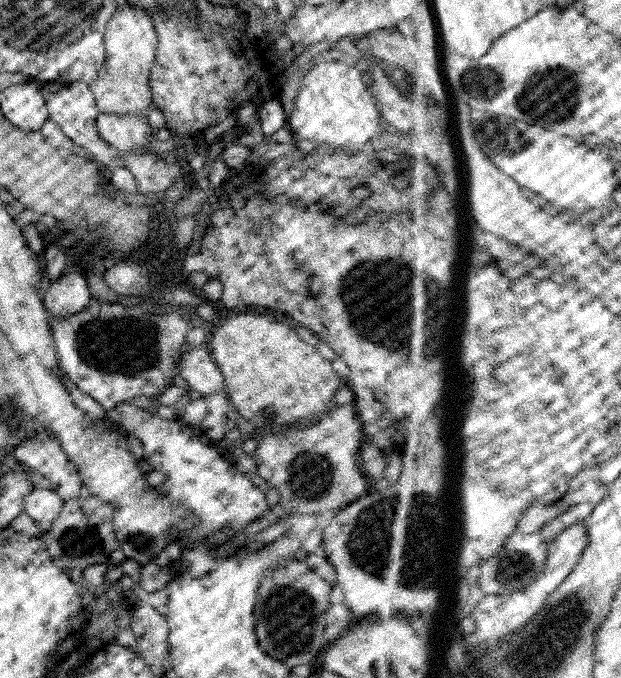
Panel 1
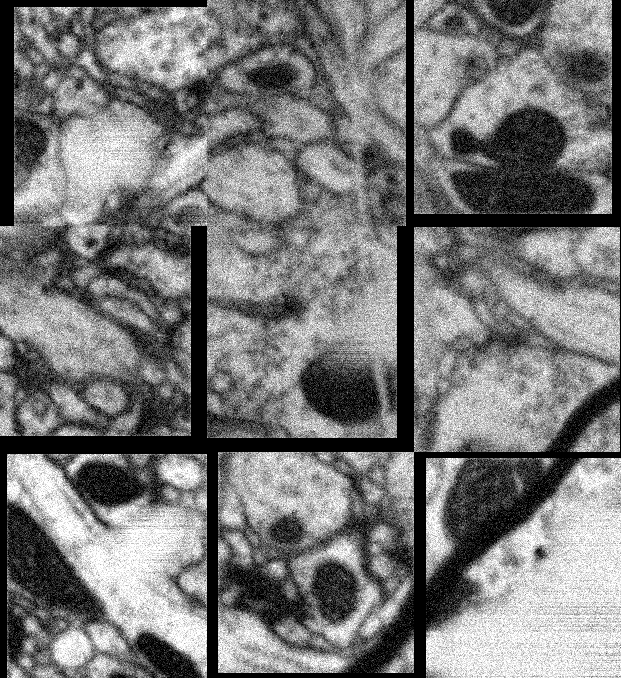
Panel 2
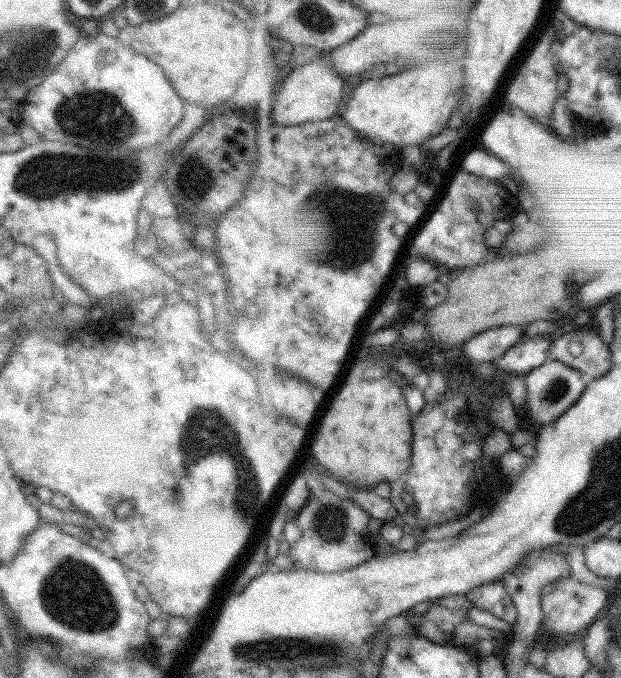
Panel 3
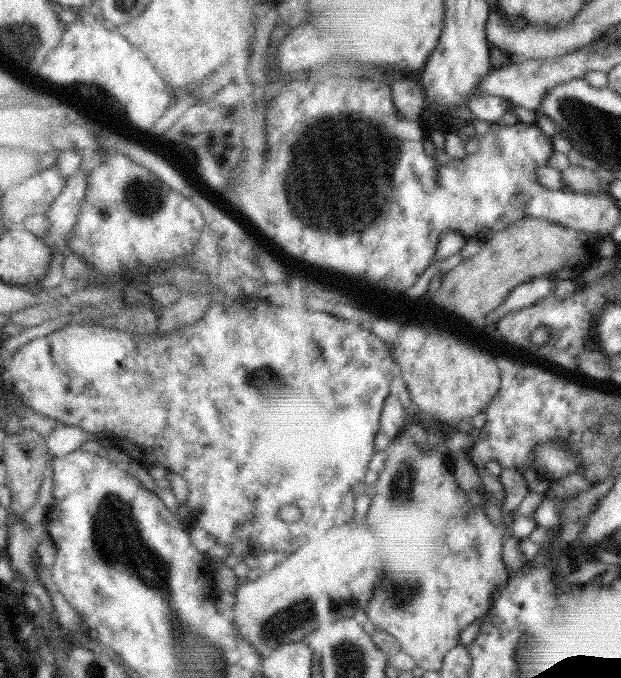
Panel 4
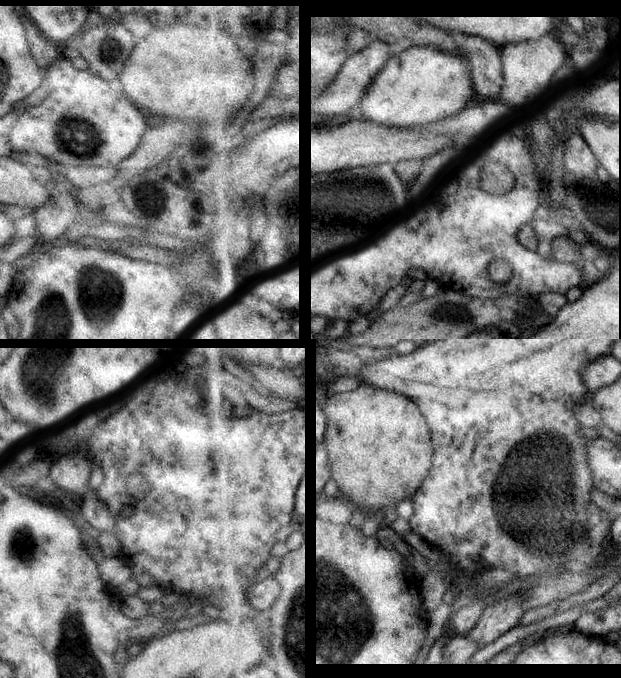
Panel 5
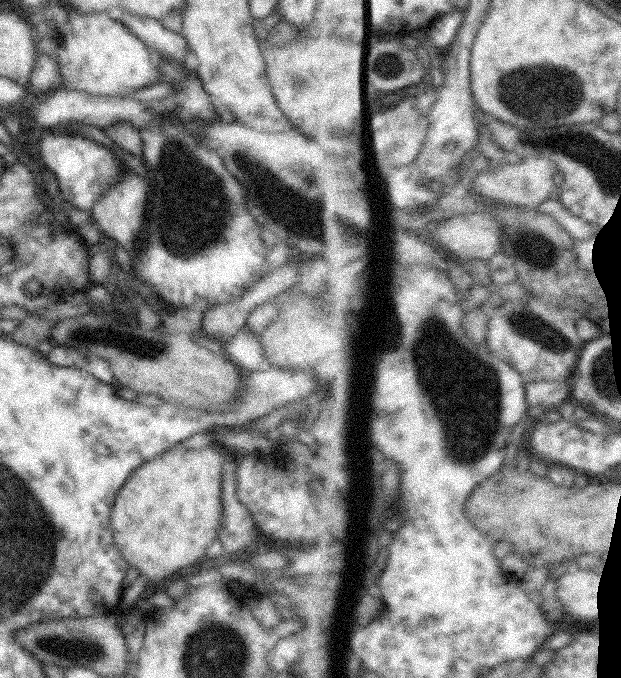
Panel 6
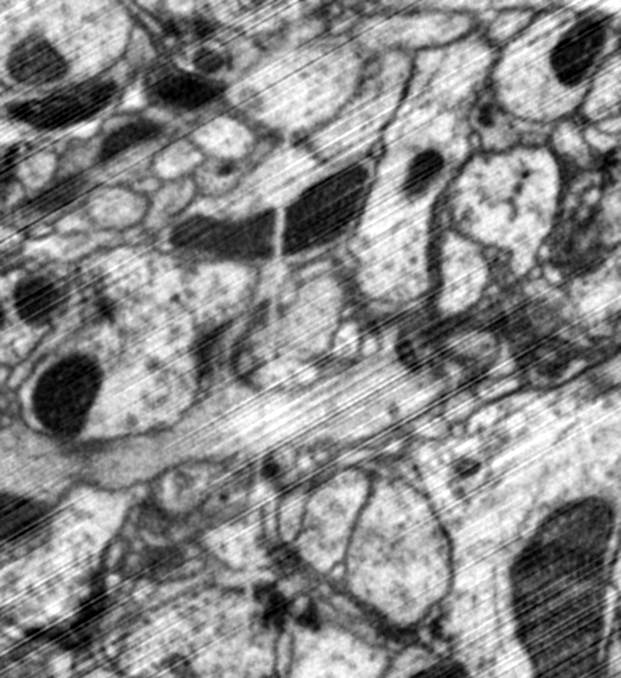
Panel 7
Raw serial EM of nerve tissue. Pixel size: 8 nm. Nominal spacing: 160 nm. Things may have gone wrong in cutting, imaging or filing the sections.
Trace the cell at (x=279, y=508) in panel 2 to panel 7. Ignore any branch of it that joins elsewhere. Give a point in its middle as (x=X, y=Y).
(x=399, y=564)

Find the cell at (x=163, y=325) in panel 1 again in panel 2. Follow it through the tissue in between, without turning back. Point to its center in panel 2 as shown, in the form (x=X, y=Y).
(x=119, y=496)

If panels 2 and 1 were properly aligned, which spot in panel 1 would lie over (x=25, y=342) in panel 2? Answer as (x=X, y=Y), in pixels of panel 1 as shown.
(x=63, y=223)

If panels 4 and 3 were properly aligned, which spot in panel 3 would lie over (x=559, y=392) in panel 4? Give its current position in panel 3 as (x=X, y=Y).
(x=490, y=483)

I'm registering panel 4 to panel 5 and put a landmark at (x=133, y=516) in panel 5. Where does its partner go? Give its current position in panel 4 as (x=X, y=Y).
(x=217, y=464)

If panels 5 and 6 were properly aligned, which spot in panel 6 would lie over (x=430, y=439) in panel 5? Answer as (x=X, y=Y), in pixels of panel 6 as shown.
(x=118, y=484)

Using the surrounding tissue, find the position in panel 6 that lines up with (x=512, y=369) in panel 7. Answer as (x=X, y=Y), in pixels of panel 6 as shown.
(x=71, y=338)

